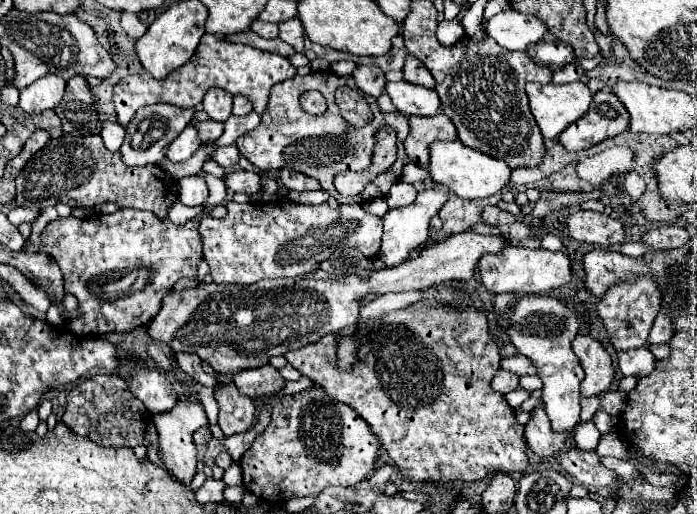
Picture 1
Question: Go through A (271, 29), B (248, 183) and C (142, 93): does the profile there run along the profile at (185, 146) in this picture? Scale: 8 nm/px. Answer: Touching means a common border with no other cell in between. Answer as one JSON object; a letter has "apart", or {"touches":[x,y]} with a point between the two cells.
{"A":"apart","B":"apart","C":"apart"}

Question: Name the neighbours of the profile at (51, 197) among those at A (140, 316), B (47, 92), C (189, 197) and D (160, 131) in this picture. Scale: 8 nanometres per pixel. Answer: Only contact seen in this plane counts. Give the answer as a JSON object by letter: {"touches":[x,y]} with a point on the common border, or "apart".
{"A":{"touches":[144,211]},"B":"apart","C":{"touches":[177,189]},"D":{"touches":[132,165]}}

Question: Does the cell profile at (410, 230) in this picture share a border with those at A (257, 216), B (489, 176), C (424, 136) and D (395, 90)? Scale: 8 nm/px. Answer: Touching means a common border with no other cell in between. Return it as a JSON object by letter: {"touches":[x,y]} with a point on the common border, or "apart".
{"A":{"touches":[381,237]},"B":{"touches":[444,185]},"C":"apart","D":"apart"}

